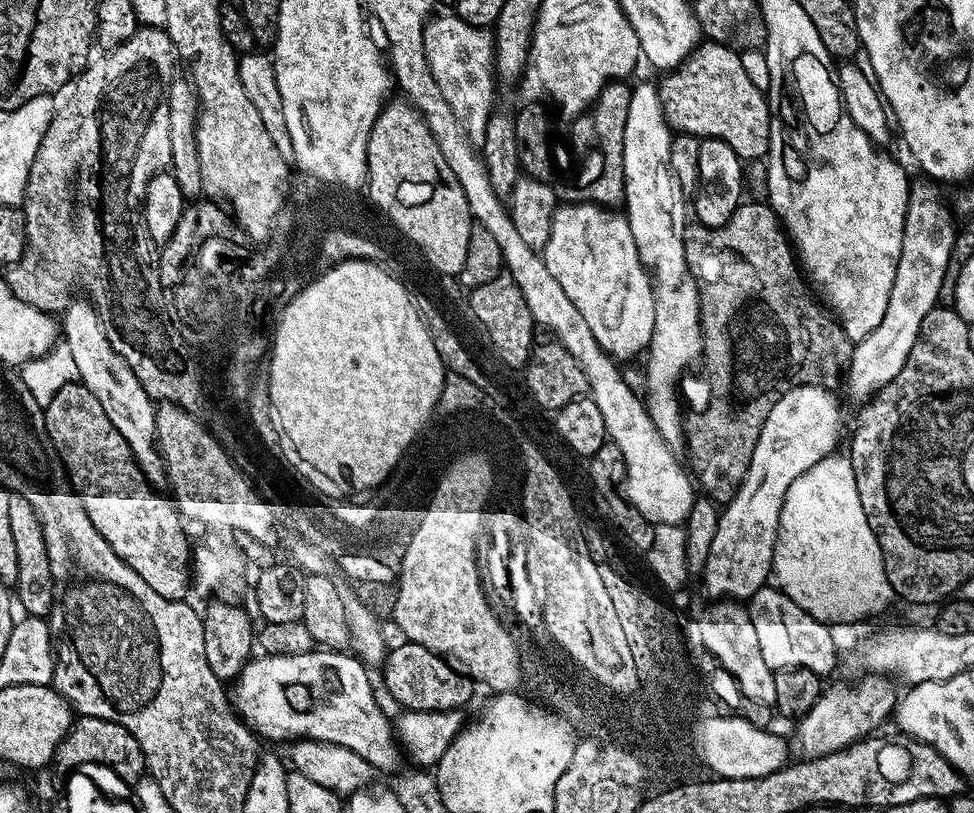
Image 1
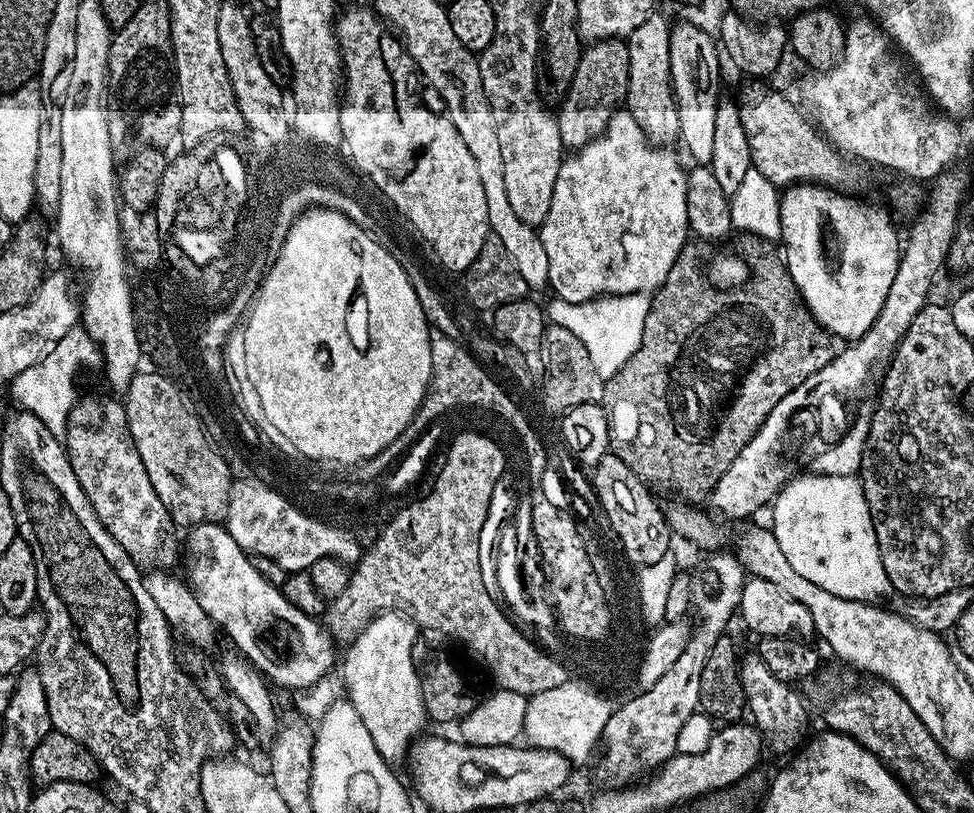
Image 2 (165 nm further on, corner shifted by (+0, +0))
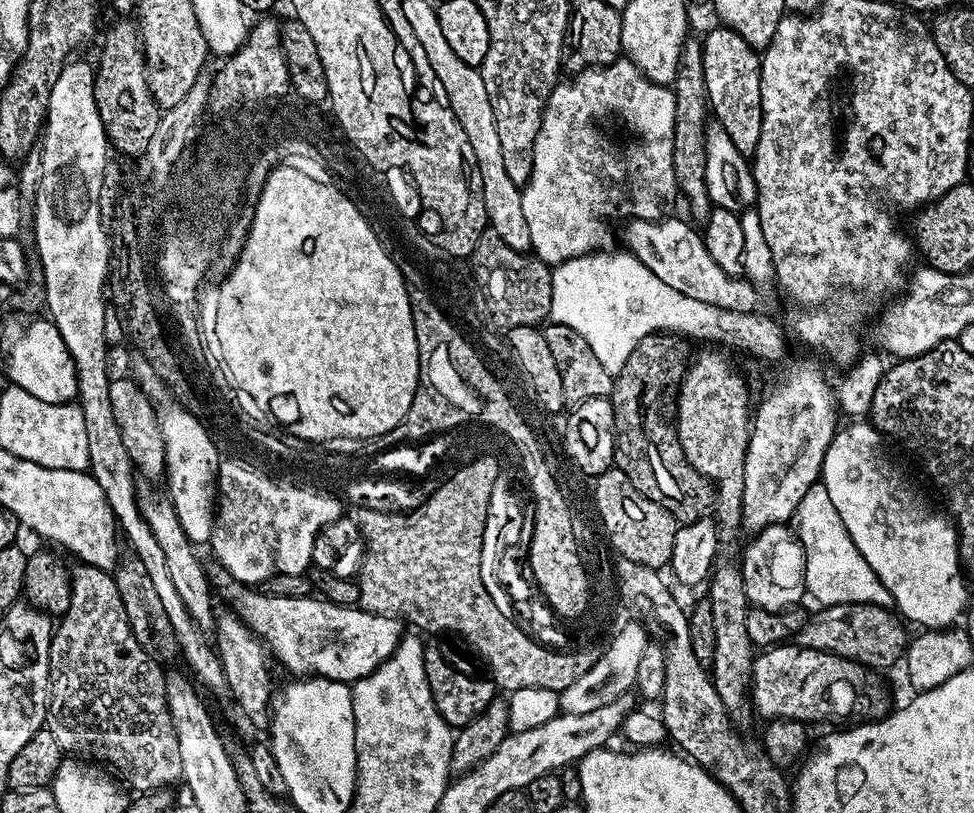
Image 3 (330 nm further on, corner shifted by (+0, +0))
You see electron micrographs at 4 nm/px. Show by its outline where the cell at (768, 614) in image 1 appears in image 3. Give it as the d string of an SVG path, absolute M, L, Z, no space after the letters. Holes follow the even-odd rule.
M775 524L763 528L751 537L752 545L744 552L744 589L752 608L764 608L768 612L783 613L792 608L800 599L805 599L804 571L806 554L791 527Z

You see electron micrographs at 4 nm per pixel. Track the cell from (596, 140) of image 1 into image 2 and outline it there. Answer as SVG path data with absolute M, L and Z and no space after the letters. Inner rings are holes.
M620 38L594 40L581 51L578 70L574 70L574 82L570 82L570 90L559 101L555 113L558 134L565 142L587 142L606 130L610 118L625 103L628 95L631 57L631 48Z

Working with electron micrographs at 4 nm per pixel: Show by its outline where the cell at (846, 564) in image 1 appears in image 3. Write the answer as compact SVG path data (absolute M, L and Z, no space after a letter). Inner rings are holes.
M823 483L810 486L806 498L798 502L794 532L806 554L804 586L807 595L813 596L821 607L852 603L871 603L887 609L894 606L890 590L886 590L878 574L870 570L870 562L858 554L858 546L854 546L846 526L842 526L842 518L838 518L838 510L834 510L834 502L830 502Z

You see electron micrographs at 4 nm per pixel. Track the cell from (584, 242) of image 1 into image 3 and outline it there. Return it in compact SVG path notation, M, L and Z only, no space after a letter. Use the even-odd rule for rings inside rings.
M627 58L615 60L613 64L605 64L598 68L586 68L575 73L576 76L569 84L565 82L557 83L555 90L548 99L548 105L544 107L544 117L542 118L542 126L540 133L536 139L534 148L534 170L530 174L527 184L523 185L520 197L522 198L522 214L526 214L526 226L530 226L530 242L532 243L531 251L536 259L543 260L549 266L557 266L573 260L576 256L582 256L593 251L592 248L596 244L596 223L599 222L600 216L612 216L620 207L625 204L625 217L652 217L660 218L668 211L675 200L678 200L678 189L676 187L676 179L674 178L674 118L676 111L674 110L674 102L676 101L675 91L671 87L663 84L655 84L650 82L638 70L638 66L634 66L634 62ZM603 116L617 116L630 131L636 135L636 141L628 144L625 148L611 148L604 141L602 133L596 129L596 120L600 120Z

